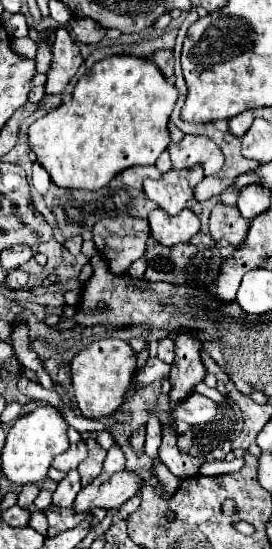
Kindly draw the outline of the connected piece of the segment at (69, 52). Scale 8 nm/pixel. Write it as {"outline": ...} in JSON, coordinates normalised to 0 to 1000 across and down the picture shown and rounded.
{"outline":[[[210,49],[202,64],[210,67],[195,78],[195,111],[188,126],[173,129],[173,151],[165,151],[173,169],[232,169],[232,162],[305,115],[305,104],[261,60],[239,49]]]}

